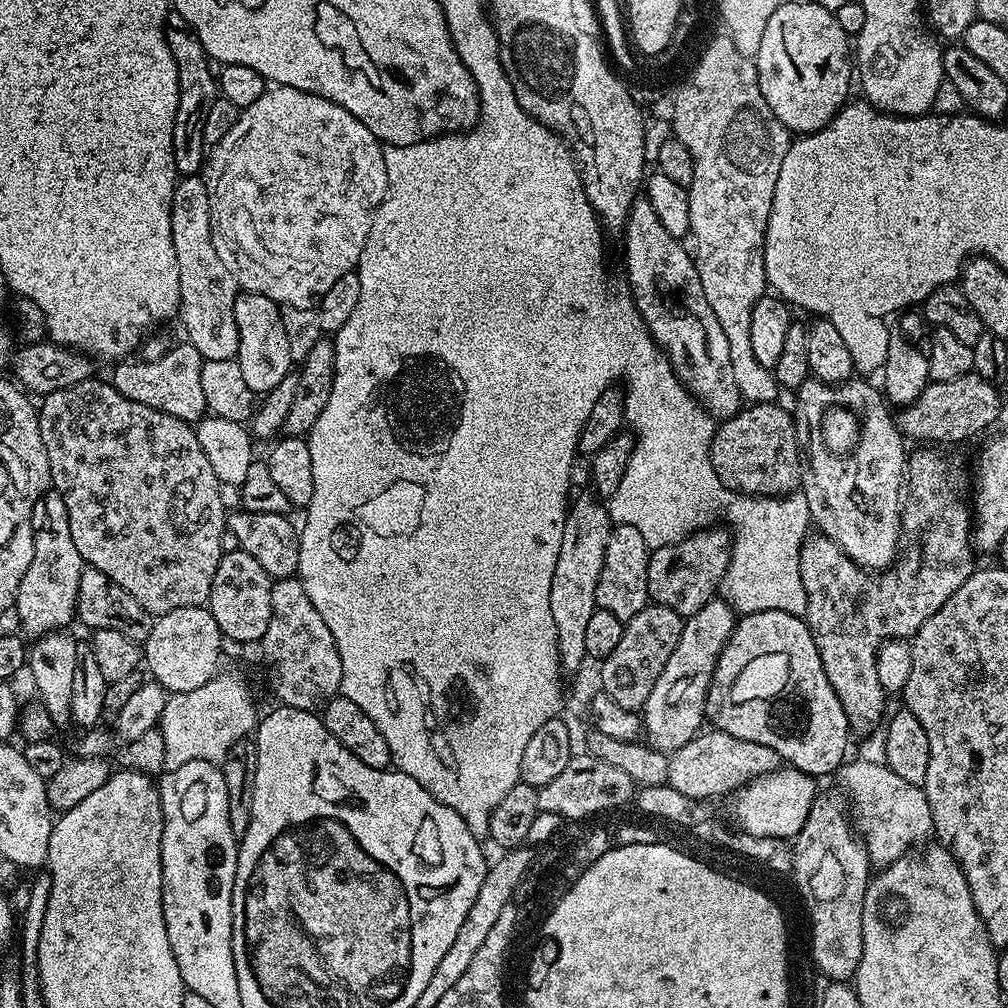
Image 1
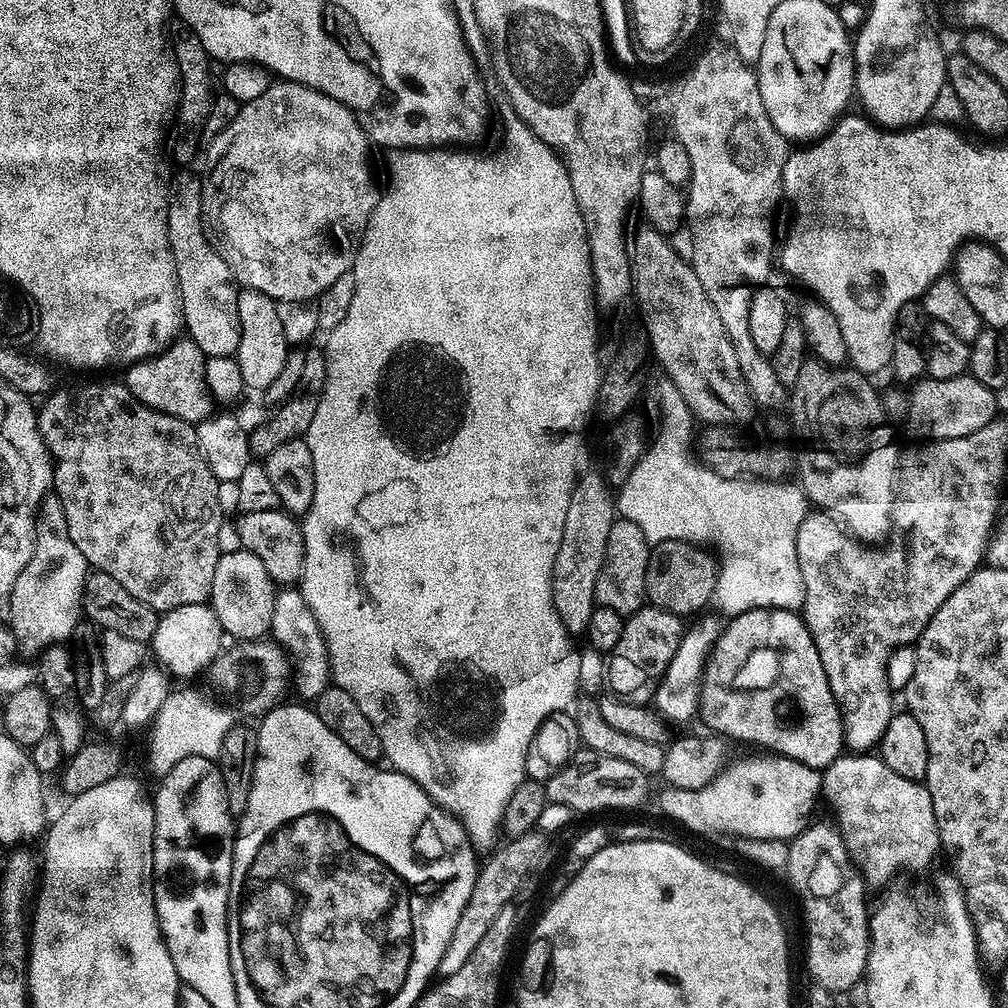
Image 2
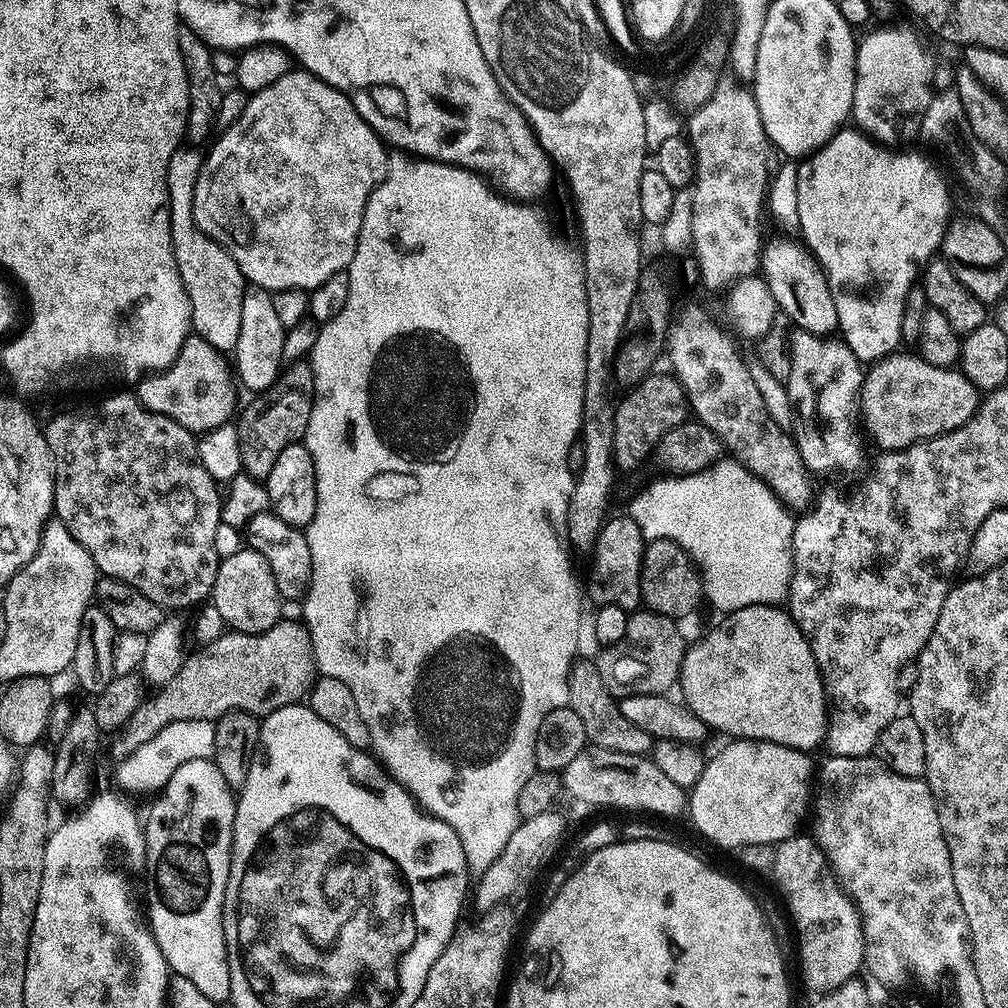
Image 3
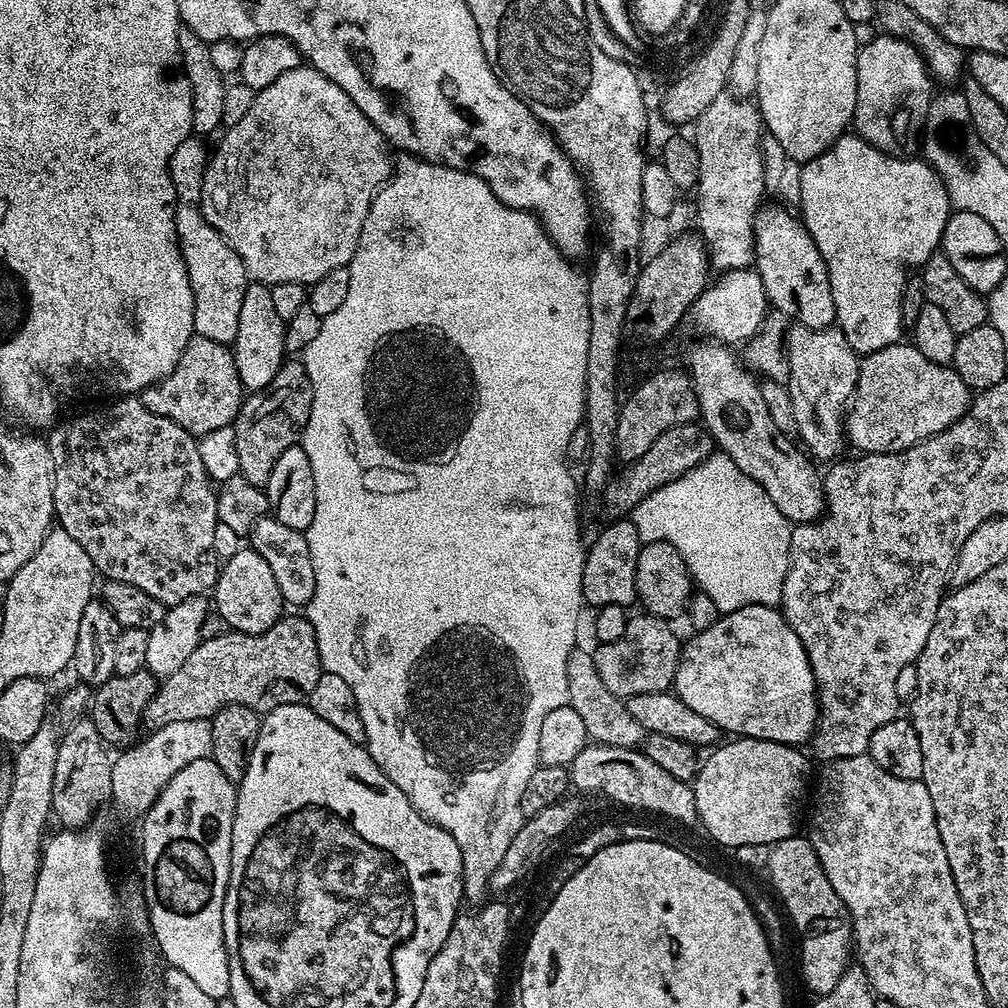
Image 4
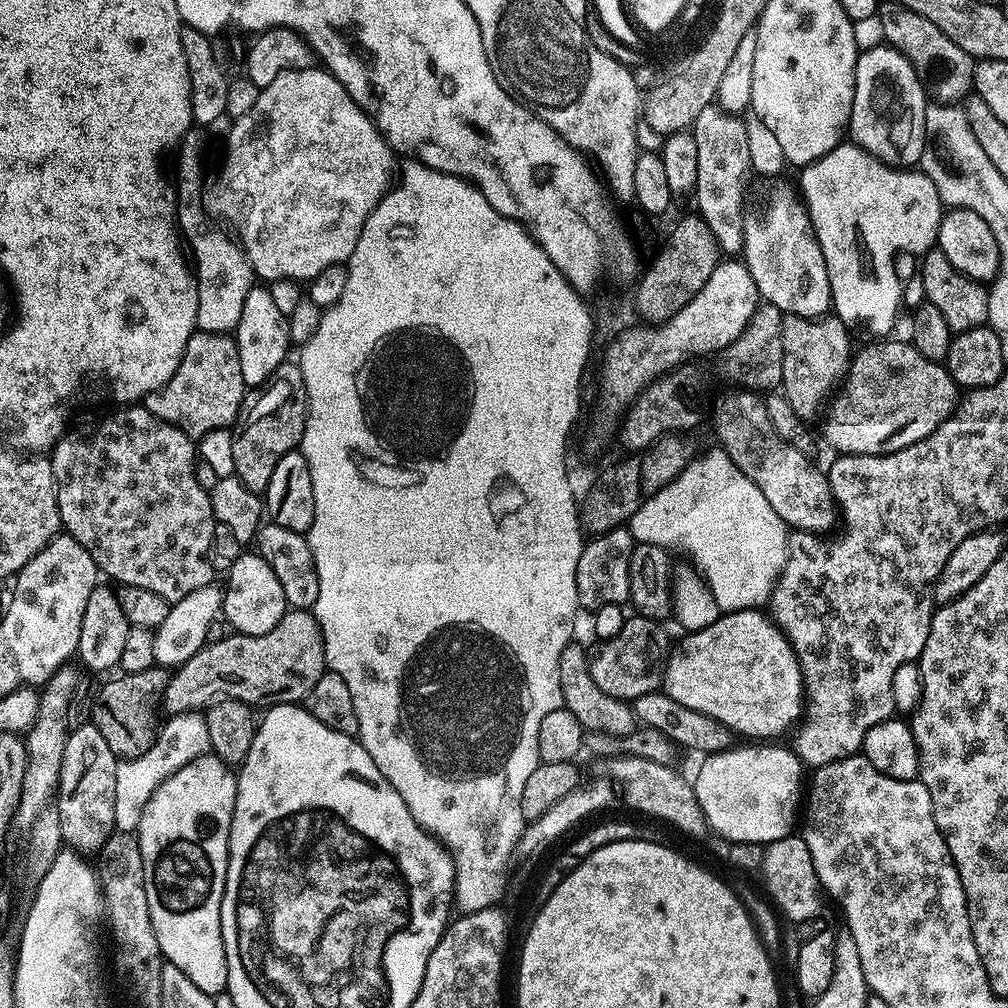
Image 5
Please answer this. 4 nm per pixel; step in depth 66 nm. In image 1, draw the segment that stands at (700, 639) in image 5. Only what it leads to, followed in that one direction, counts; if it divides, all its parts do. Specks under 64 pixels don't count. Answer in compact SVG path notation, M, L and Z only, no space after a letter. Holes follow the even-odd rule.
M782 610L750 612L741 615L739 619L737 619L736 629L732 631L732 637L726 642L726 646L722 650L722 654L716 663L716 669L714 670L712 681L708 687L708 693L706 694L704 715L707 723L711 725L715 731L725 732L734 738L745 740L746 742L754 742L755 744L761 744L762 746L770 746L778 753L781 761L787 762L791 767L815 778L821 778L821 776L826 775L827 772L835 773L840 765L845 763L846 760L844 751L848 748L848 736L850 737L846 710L842 708L842 702L838 698L834 686L828 681L826 670L822 664L822 658L818 654L818 646L814 642L812 631L808 629L807 619L795 616L794 614L786 614Z

